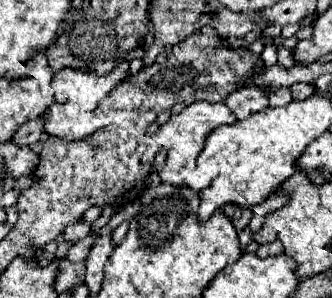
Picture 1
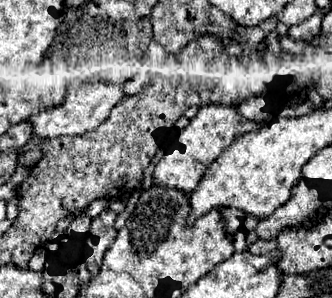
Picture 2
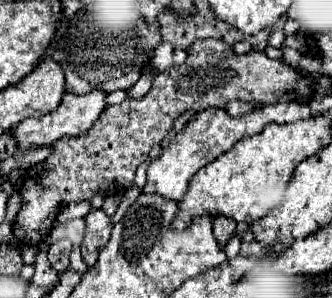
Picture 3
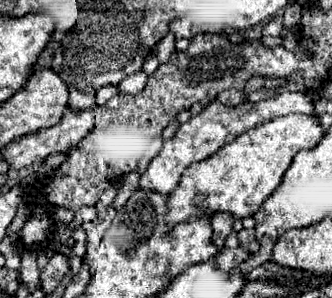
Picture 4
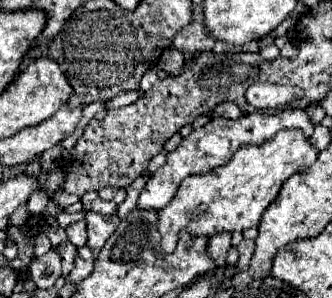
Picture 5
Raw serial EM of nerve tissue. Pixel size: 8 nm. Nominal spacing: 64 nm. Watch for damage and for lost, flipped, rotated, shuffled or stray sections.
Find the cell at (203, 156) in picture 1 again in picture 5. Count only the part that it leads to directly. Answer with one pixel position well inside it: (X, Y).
(229, 200)

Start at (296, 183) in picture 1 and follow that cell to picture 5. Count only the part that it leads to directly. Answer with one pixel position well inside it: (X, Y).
(330, 268)

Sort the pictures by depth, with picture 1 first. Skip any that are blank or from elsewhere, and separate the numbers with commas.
1, 2, 3, 4, 5

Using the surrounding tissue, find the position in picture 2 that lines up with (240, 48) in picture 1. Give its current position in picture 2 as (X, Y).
(243, 54)

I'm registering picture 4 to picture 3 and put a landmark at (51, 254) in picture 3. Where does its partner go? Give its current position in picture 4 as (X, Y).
(52, 265)

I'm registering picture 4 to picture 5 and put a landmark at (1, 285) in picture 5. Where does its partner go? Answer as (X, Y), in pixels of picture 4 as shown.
(2, 296)

